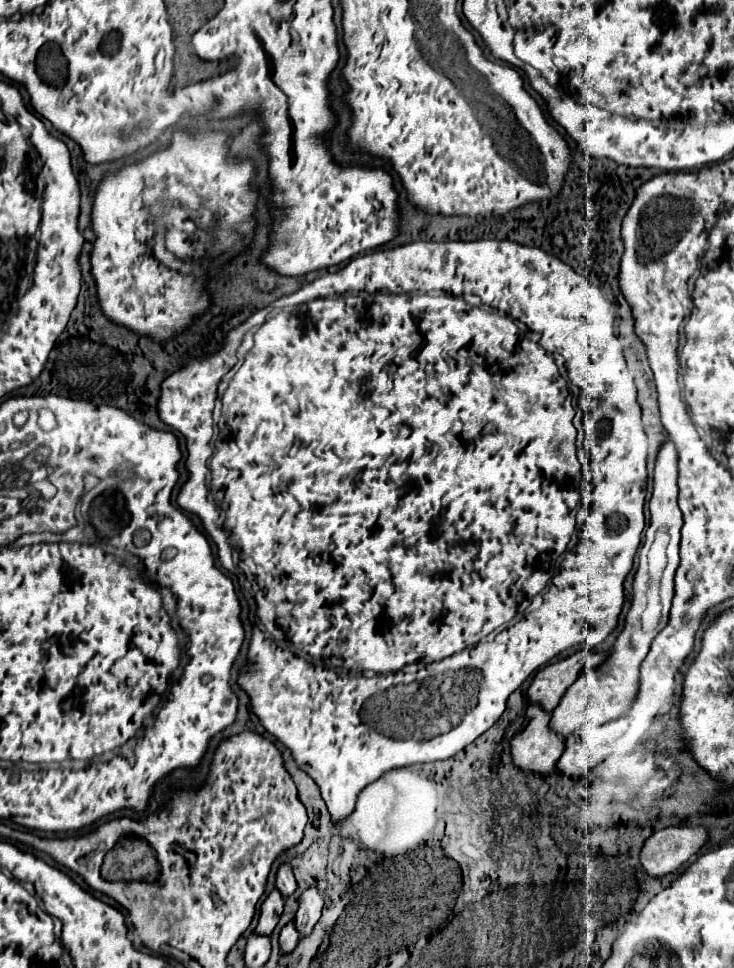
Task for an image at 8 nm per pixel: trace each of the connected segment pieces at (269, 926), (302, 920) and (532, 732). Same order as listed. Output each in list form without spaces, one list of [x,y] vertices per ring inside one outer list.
[[[274,890],[262,904],[262,912],[260,912],[260,920],[258,920],[258,926],[254,930],[254,934],[258,936],[270,936],[272,930],[276,928],[278,924],[278,918],[284,910],[284,900],[280,896],[278,890]]]
[[[312,886],[308,888],[302,898],[300,898],[300,908],[296,912],[296,930],[300,936],[308,936],[312,930],[314,930],[314,924],[320,920],[320,914],[322,914],[322,906],[324,906],[324,900],[322,896],[318,894],[318,890]]]
[[[530,704],[522,728],[510,740],[512,766],[518,770],[548,776],[564,752],[564,738],[556,736],[550,728],[550,714],[538,704]]]

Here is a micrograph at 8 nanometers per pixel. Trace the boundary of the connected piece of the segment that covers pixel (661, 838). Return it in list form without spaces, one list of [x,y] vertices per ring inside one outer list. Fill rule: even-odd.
[[[670,826],[654,832],[644,842],[638,858],[644,874],[652,878],[674,874],[692,854],[704,846],[706,838],[706,828]]]

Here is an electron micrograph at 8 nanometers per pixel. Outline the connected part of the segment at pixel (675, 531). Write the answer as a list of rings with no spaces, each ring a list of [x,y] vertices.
[[[668,440],[664,442],[658,460],[656,460],[656,470],[654,470],[654,494],[650,500],[650,528],[646,530],[646,540],[650,544],[656,538],[656,532],[660,528],[666,528],[670,540],[680,540],[680,528],[682,528],[682,512],[676,504],[678,496],[678,486],[676,486],[676,448]]]

